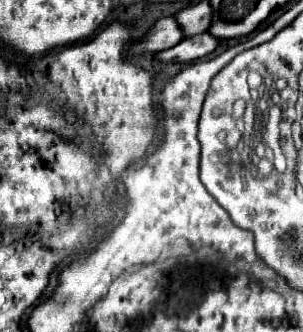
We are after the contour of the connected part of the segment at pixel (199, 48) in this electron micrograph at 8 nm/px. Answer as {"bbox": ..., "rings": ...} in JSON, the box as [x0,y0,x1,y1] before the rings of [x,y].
{"bbox":[157,33,219,63],"rings":[[[209,33],[187,37],[181,43],[177,43],[175,47],[157,53],[157,61],[161,61],[161,63],[189,63],[189,61],[195,61],[195,59],[201,59],[201,57],[213,53],[217,45],[219,45],[219,41],[215,37],[211,37]]]}

